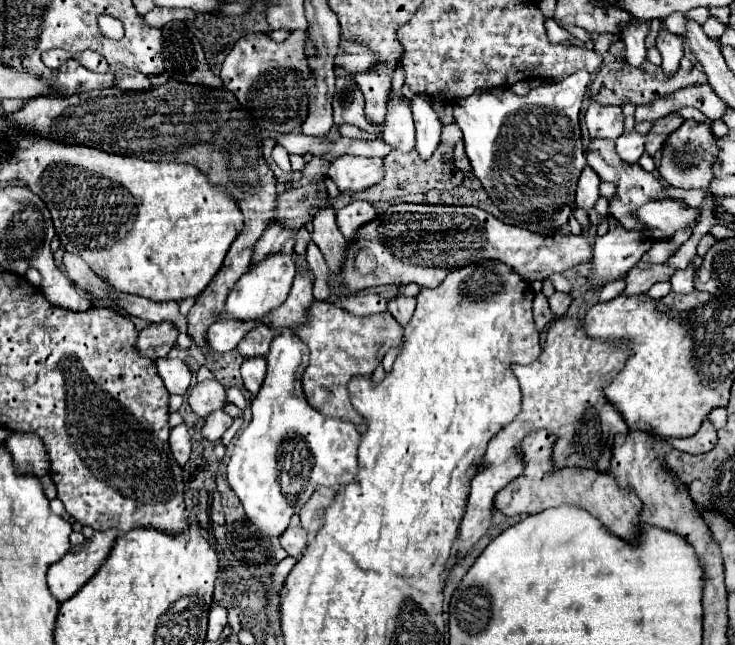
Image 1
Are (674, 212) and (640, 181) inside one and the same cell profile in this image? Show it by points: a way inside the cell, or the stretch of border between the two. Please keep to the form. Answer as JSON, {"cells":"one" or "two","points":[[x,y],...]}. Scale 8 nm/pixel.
{"cells":"two","points":[[671,199],[666,199],[663,201],[649,200],[649,203],[642,205],[639,209],[636,209],[633,212]]}

